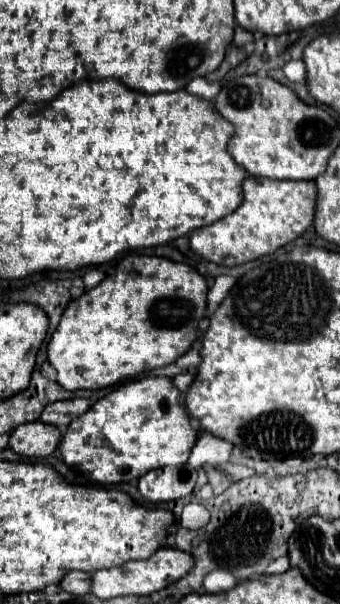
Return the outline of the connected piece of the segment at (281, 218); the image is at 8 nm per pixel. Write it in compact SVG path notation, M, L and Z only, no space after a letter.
M248 177L244 181L244 203L220 221L200 227L190 237L190 247L206 261L234 267L274 253L278 247L300 237L312 223L316 211L314 181L280 181L268 177Z

